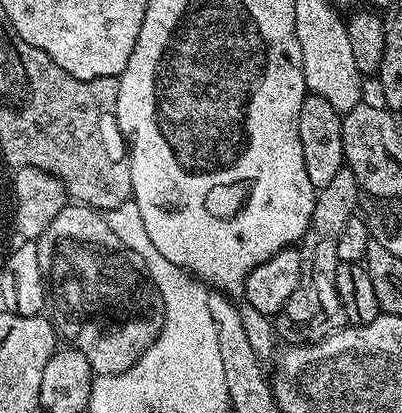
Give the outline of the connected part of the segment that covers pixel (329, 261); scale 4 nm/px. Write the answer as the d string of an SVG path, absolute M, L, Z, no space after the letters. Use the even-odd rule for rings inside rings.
M349 170L338 171L329 185L318 188L315 197L315 208L311 214L310 234L313 236L313 286L317 289L317 305L319 306L319 319L323 323L323 331L330 333L339 331L348 326L345 309L341 305L341 297L337 297L337 240L341 237L341 229L350 219L356 218L359 207L361 188L357 177Z

